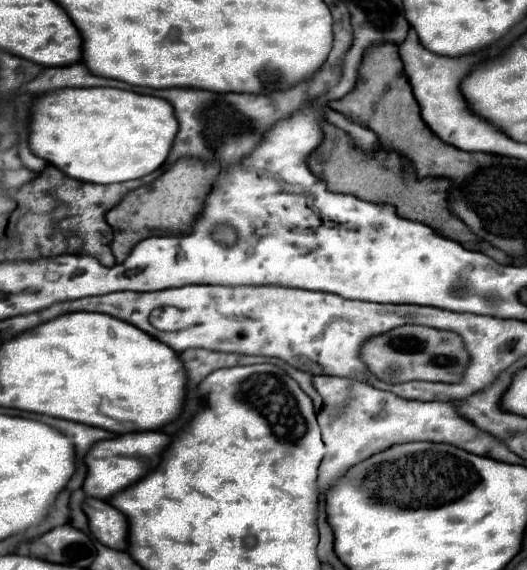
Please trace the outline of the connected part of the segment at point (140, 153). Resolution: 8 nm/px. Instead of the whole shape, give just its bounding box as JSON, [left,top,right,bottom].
[29,87,177,183]

